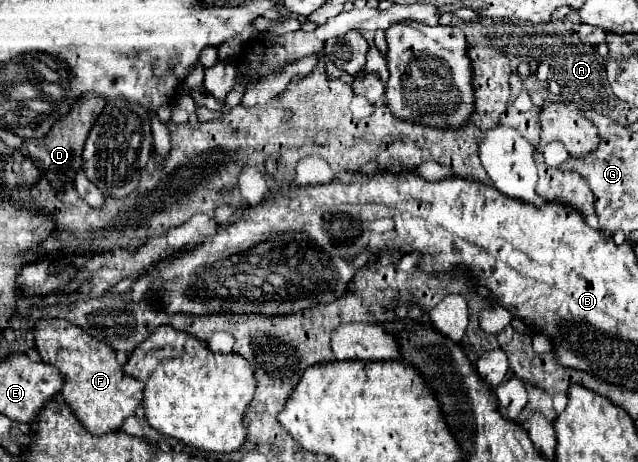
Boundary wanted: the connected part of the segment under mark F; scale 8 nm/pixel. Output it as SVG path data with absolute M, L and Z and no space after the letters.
M38 320L34 338L42 360L58 368L64 376L66 384L62 398L88 432L100 436L112 430L120 430L122 422L134 416L136 408L142 404L144 388L142 382L124 374L112 346L88 336L82 328L70 324L68 320Z

